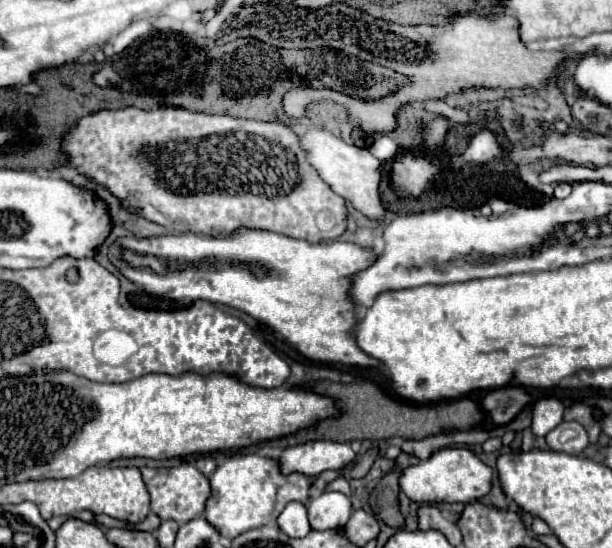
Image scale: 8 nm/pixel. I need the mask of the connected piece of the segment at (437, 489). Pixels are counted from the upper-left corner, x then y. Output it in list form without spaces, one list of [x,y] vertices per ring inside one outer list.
[[[444,448],[434,452],[428,460],[406,468],[400,476],[400,488],[414,502],[470,502],[492,490],[492,468],[468,448]]]

